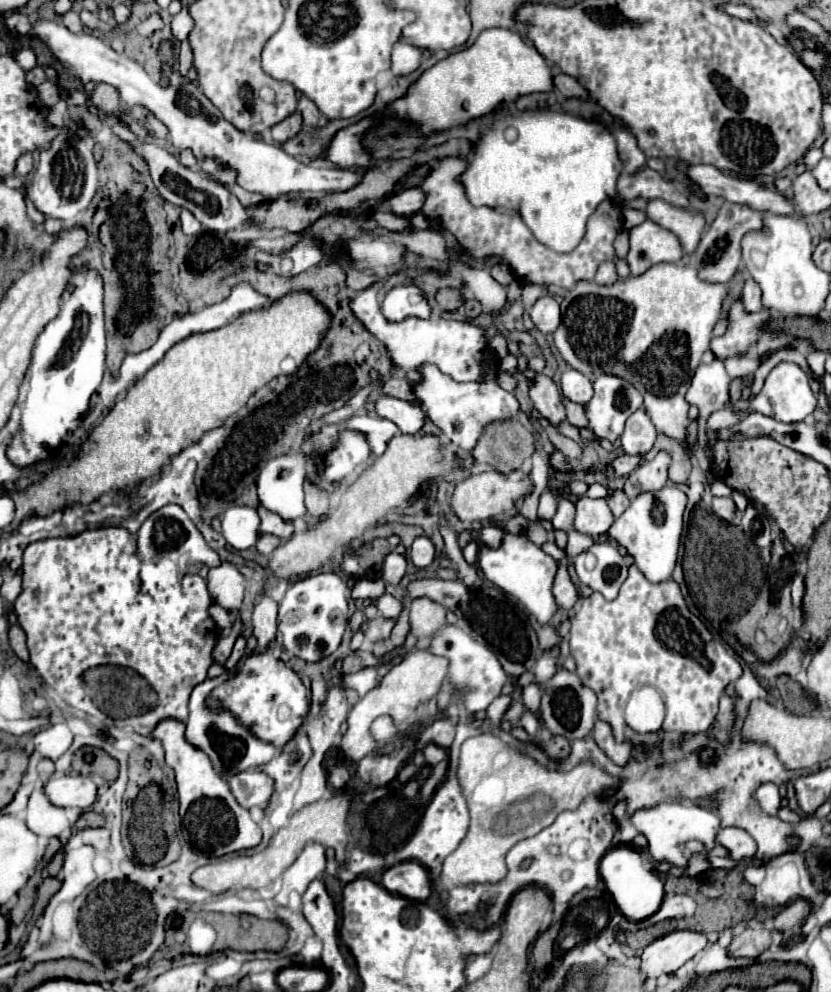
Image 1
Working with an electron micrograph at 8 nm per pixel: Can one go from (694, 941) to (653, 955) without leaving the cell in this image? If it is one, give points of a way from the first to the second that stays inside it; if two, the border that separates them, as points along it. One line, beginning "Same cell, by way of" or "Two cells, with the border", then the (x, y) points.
Same cell, by way of (673, 951)

